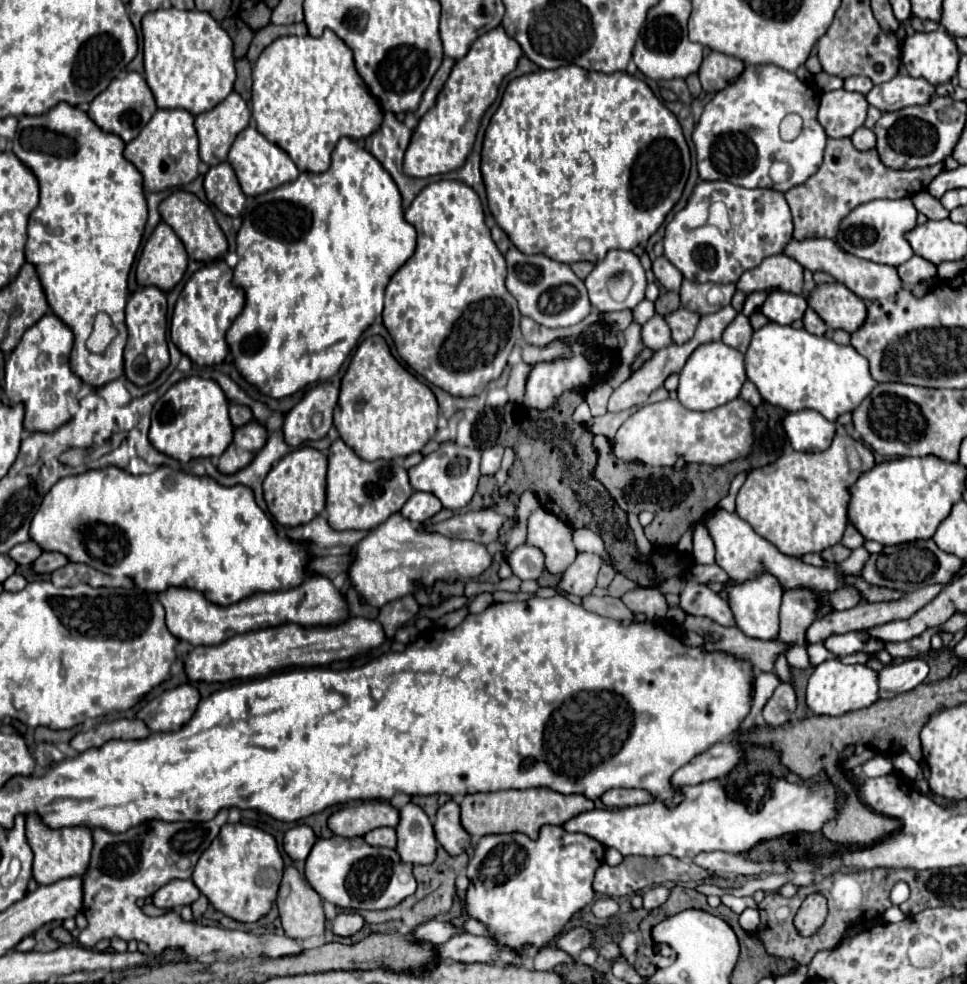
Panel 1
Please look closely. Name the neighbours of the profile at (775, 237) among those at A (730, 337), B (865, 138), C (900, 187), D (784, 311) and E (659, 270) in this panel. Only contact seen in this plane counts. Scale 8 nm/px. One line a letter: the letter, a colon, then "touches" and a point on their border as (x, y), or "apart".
A: apart
B: apart
C: touches (789, 207)
D: apart
E: touches (673, 266)

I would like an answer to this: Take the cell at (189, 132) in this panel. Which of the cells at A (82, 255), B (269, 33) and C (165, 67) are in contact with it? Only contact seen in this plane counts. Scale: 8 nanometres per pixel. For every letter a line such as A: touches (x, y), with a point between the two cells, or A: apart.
A: touches (135, 167)
B: apart
C: touches (178, 108)

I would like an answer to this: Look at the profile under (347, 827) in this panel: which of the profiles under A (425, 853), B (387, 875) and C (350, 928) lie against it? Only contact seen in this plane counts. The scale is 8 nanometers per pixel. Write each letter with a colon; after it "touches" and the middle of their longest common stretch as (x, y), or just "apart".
A: touches (398, 817)
B: touches (346, 836)
C: apart

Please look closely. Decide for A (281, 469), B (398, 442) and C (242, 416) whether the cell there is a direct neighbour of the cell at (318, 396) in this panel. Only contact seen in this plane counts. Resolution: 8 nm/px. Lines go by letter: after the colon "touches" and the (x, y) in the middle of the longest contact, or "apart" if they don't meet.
A: touches (303, 444)
B: touches (335, 407)
C: apart

